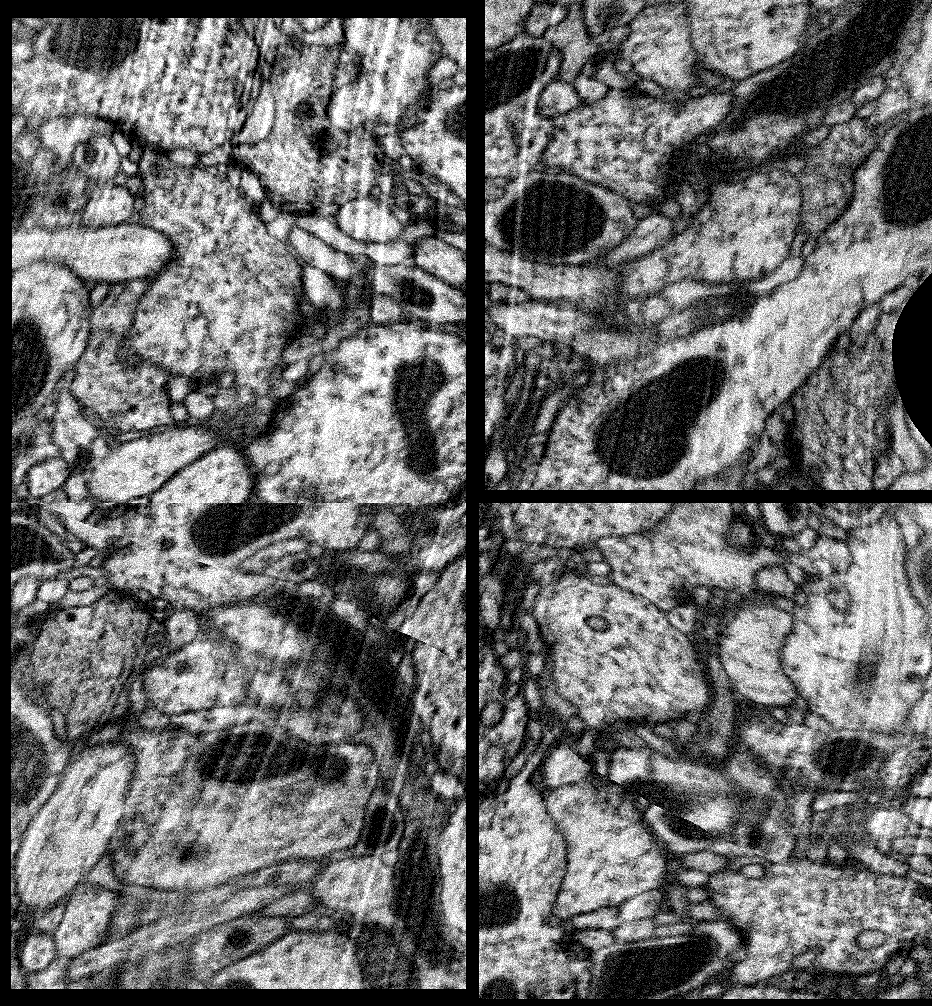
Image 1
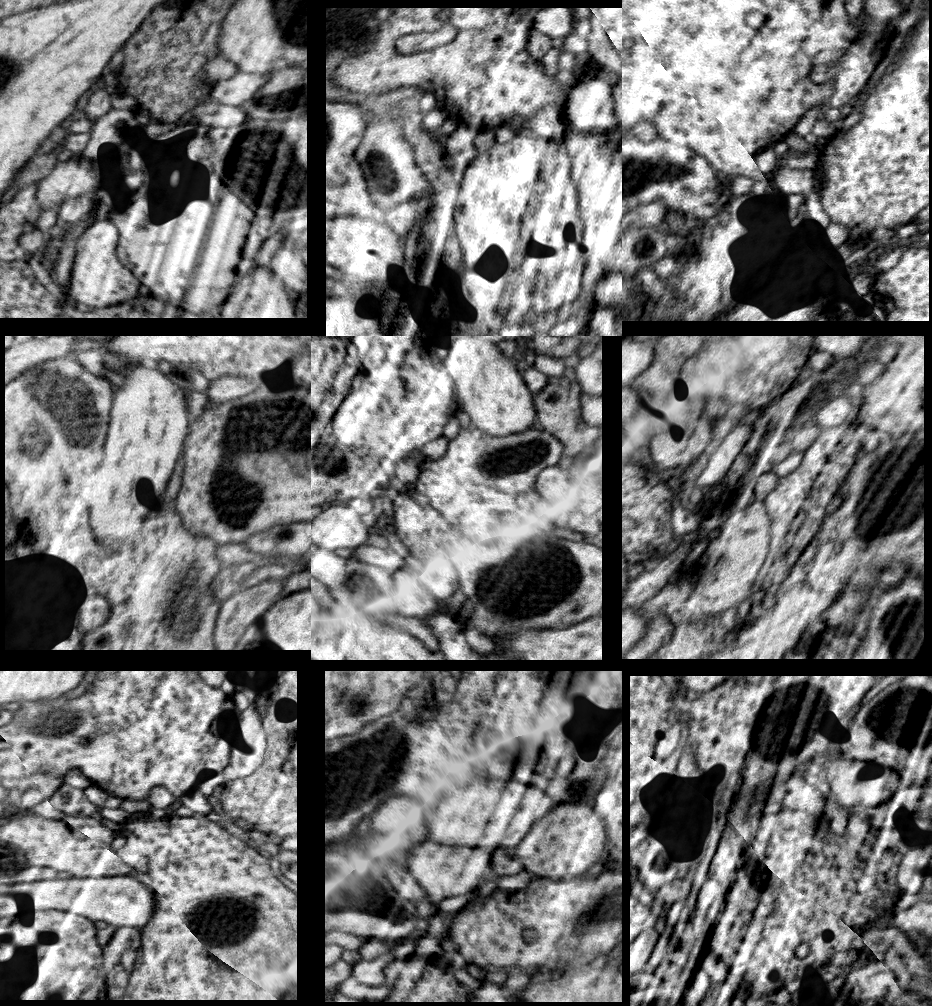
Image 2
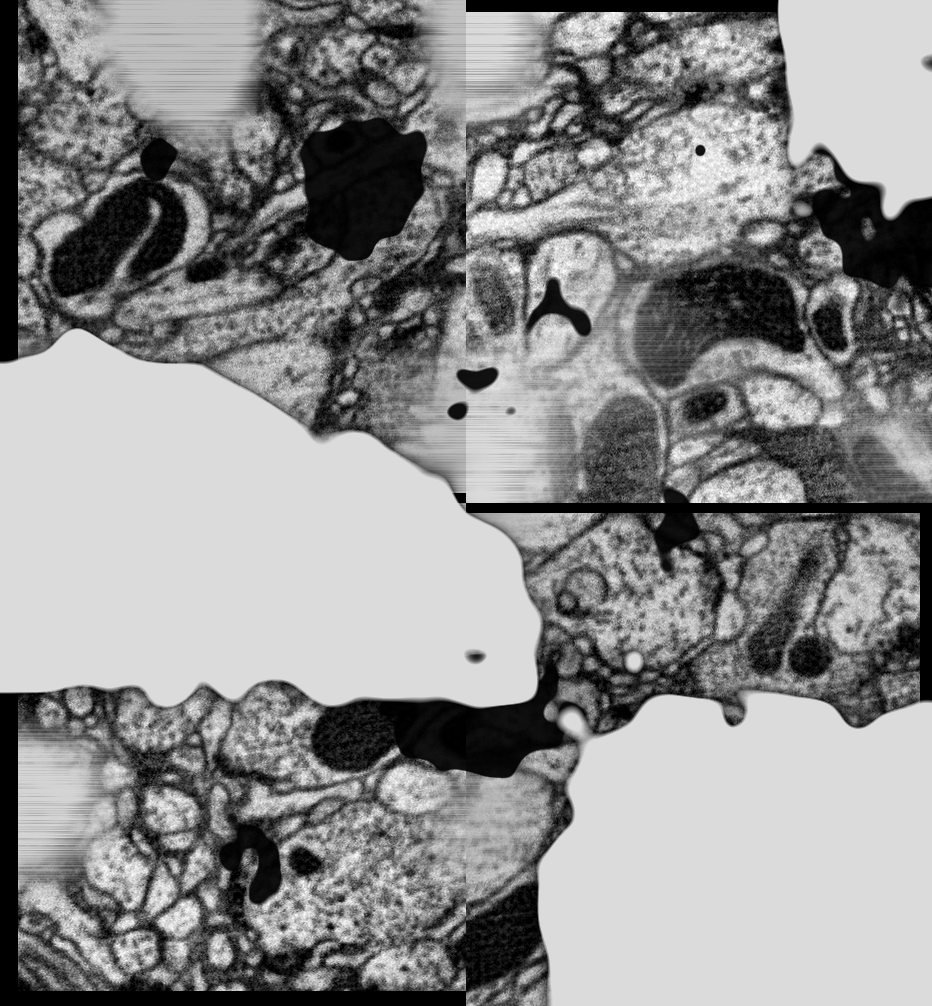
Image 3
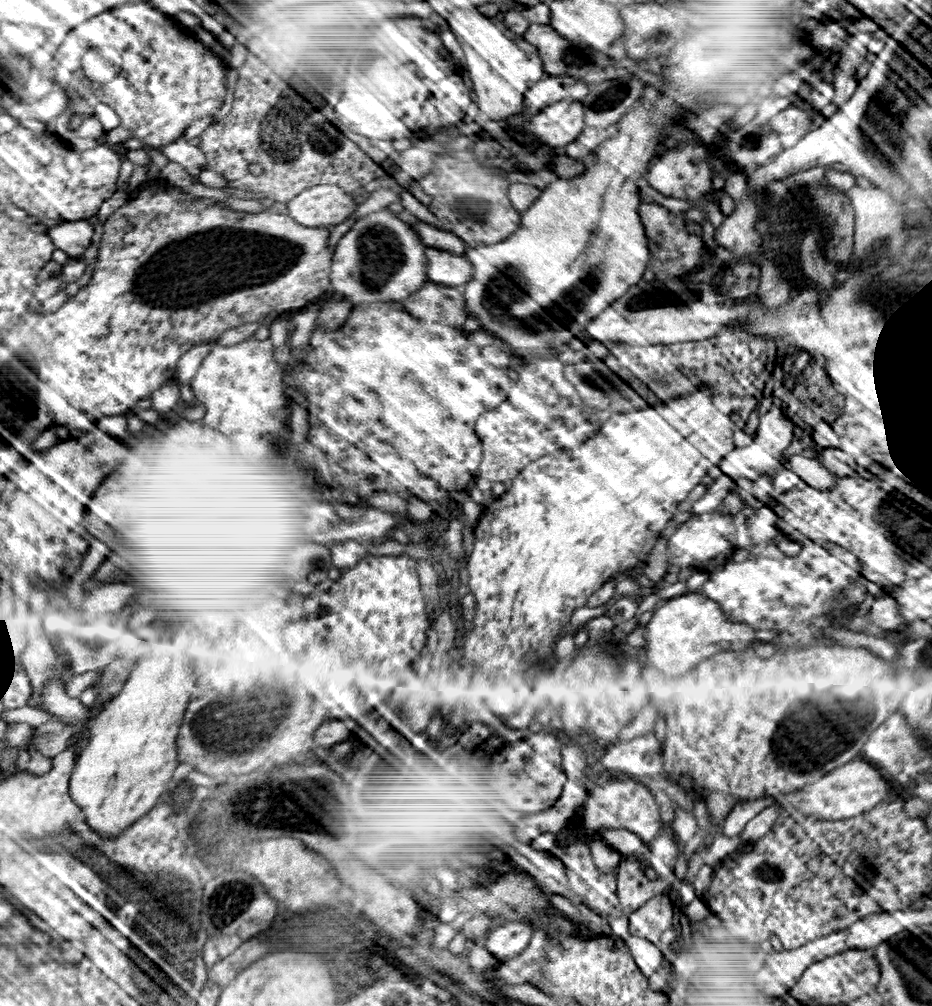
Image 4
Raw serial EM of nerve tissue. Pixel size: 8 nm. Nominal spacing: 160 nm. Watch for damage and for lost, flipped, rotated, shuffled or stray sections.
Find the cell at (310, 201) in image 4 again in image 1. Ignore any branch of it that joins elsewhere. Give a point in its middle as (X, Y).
(372, 220)

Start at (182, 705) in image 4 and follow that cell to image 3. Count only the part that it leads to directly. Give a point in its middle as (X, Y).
(572, 275)

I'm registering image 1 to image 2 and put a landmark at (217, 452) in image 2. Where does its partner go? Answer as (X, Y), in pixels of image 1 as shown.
(174, 794)

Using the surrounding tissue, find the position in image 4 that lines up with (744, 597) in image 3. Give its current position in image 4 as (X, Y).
(266, 77)

